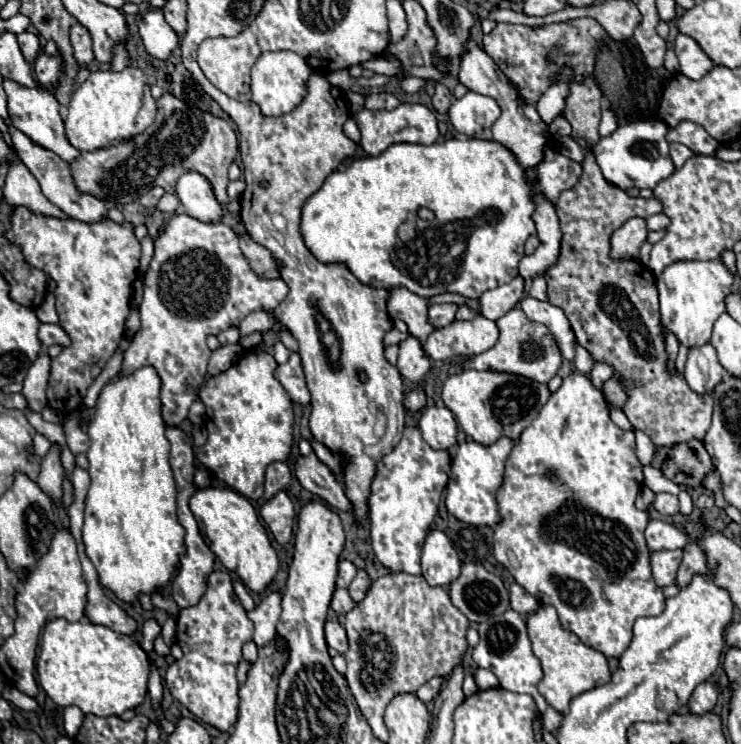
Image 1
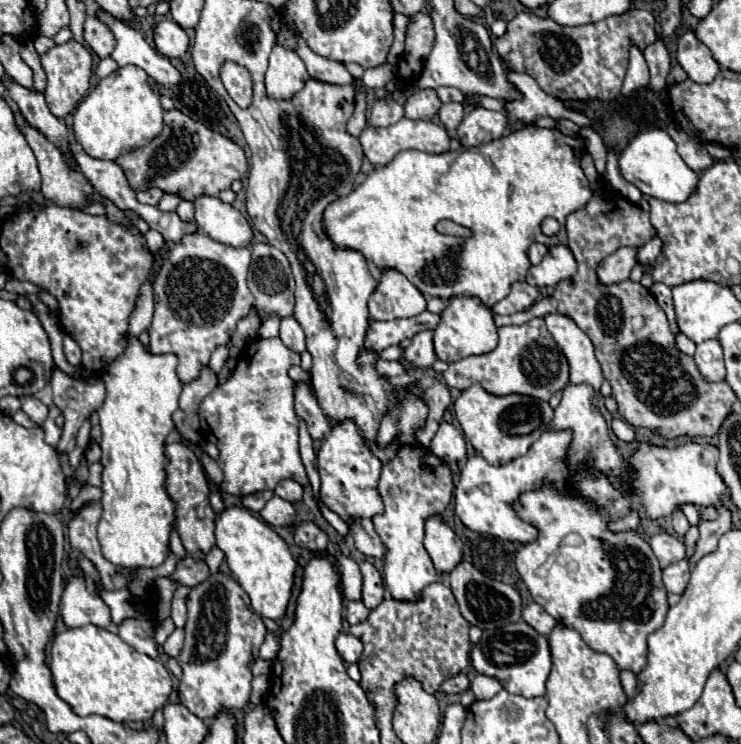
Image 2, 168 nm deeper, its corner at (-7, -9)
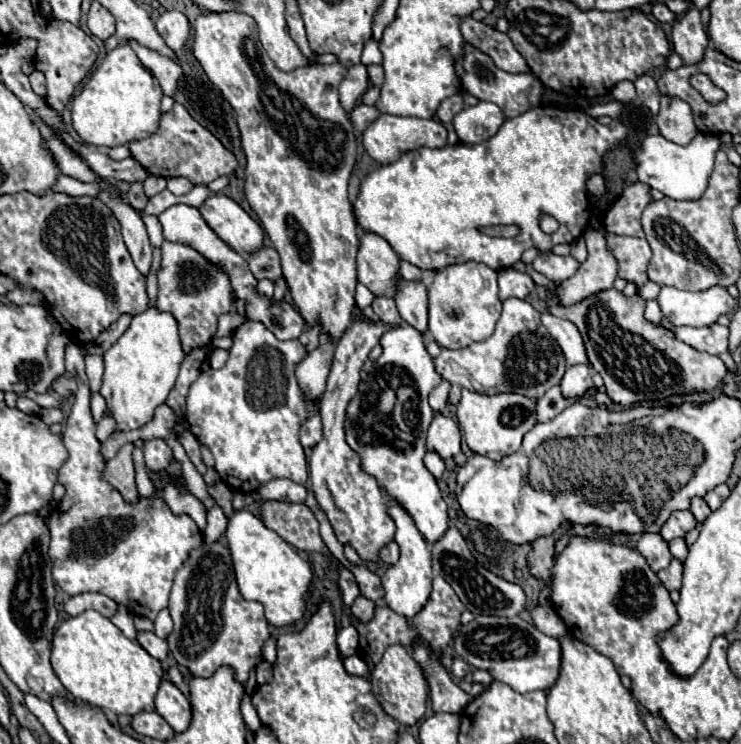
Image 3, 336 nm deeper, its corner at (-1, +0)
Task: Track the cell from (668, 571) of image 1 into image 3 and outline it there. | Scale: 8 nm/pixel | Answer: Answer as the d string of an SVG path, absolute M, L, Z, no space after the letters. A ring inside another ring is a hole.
M671 560L671 564L665 570L657 572L657 576L669 592L679 590L681 588L681 576L683 576L683 564L679 560Z

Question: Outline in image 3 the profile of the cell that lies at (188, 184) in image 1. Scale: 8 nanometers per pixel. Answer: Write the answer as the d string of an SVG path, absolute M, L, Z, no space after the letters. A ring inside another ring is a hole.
M211 194L199 212L233 250L253 254L263 246L263 228L229 196Z

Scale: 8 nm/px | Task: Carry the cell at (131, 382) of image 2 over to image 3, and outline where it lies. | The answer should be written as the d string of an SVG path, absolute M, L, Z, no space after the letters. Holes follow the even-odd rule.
M147 308L131 318L125 334L103 354L105 376L101 394L119 430L133 430L151 420L153 410L165 402L169 390L175 386L183 358L185 352L181 348L177 320L171 312Z

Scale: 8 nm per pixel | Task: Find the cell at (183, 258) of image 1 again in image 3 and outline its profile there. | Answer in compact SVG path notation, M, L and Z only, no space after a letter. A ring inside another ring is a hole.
M163 242L163 260L157 272L159 278L159 296L157 308L163 312L171 312L179 322L179 336L183 350L193 350L195 346L203 346L211 342L211 336L217 332L217 318L231 310L231 284L227 274L217 266L211 266L197 250L177 244L177 242Z

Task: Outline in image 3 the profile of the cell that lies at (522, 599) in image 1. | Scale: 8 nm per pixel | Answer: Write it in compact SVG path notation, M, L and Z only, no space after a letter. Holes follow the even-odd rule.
M535 604L533 610L531 610L531 616L533 616L533 622L535 626L551 636L551 638L563 638L567 634L567 626L563 624L563 620L559 618L559 614L551 608L551 606L541 606L541 604Z

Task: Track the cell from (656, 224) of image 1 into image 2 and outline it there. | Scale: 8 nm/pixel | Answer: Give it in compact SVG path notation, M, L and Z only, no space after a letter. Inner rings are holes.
M655 235L651 241L647 241L643 247L639 247L639 253L637 253L637 259L639 259L639 263L655 263L655 257L661 253L661 247L663 247L663 243L661 243L661 239Z

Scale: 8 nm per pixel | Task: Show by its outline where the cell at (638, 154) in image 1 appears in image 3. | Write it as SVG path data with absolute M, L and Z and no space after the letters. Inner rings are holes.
M661 134L647 136L641 148L635 152L637 178L643 184L649 184L655 190L661 190L667 198L673 200L697 200L707 188L707 180L713 172L715 152L721 148L721 140L713 134L697 134L687 146L665 140Z

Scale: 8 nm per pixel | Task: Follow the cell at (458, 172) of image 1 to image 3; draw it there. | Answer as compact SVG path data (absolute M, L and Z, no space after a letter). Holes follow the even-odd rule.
M551 106L531 108L531 110L527 110L525 114L521 114L517 118L507 118L503 122L503 126L499 128L499 132L495 136L491 136L485 144L477 144L477 146L457 144L457 146L445 146L445 148L437 148L437 150L417 148L417 150L411 150L411 152L403 154L395 164L379 166L375 172L365 176L363 182L361 182L361 192L359 192L357 202L355 202L355 216L357 216L357 222L359 222L359 226L363 230L371 230L371 232L383 236L403 260L419 266L421 270L441 270L443 266L449 266L449 264L455 264L455 262L467 262L467 260L483 262L483 264L491 266L493 270L505 270L505 268L511 268L515 262L519 262L523 250L527 250L527 248L537 248L541 252L549 252L555 244L571 244L573 240L577 240L585 232L585 228L589 224L589 218L591 218L591 206L589 206L585 184L593 174L603 172L605 154L609 150L613 150L615 146L621 146L627 140L627 136L629 136L629 128L621 120L613 120L611 124L599 124L593 116L589 116L589 114L581 112L581 110L561 110L561 108L551 108ZM545 214L551 214L559 222L559 230L555 234L545 234L539 228L539 220ZM511 224L519 226L523 236L491 238L491 236L485 236L481 232L481 228L487 228L487 226L511 226Z

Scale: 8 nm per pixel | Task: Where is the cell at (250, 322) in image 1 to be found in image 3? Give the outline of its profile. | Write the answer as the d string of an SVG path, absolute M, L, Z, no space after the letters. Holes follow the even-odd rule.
M261 248L253 254L243 254L243 256L247 258L249 268L257 280L263 280L263 278L277 280L283 274L279 264L279 254L275 248Z

